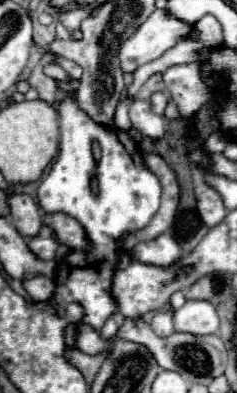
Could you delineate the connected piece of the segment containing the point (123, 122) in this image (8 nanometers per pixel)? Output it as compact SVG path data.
M121 100L119 110L117 110L117 114L115 114L115 122L117 122L117 128L119 128L119 130L129 130L129 128L131 128L131 122L129 122L129 116L127 116L129 104L131 104L131 100Z

